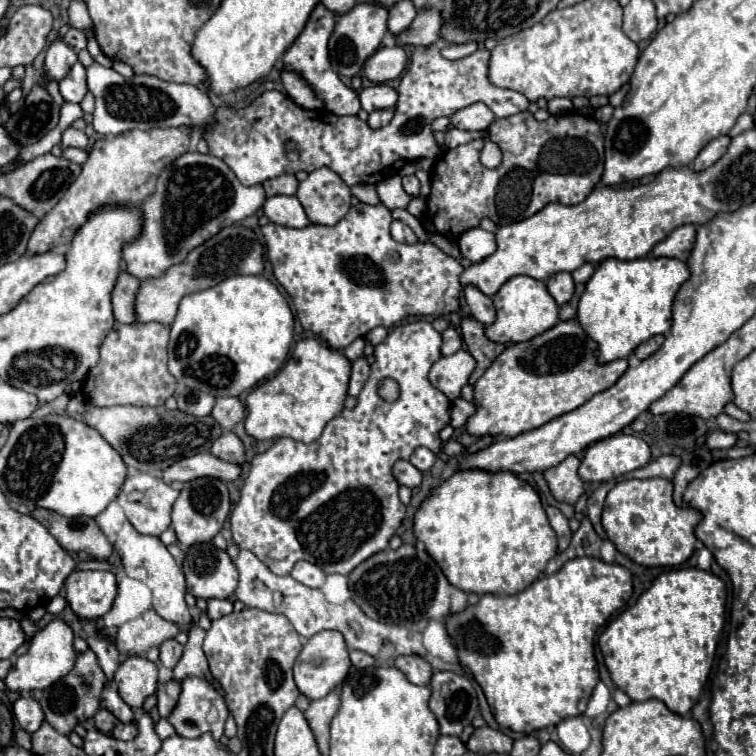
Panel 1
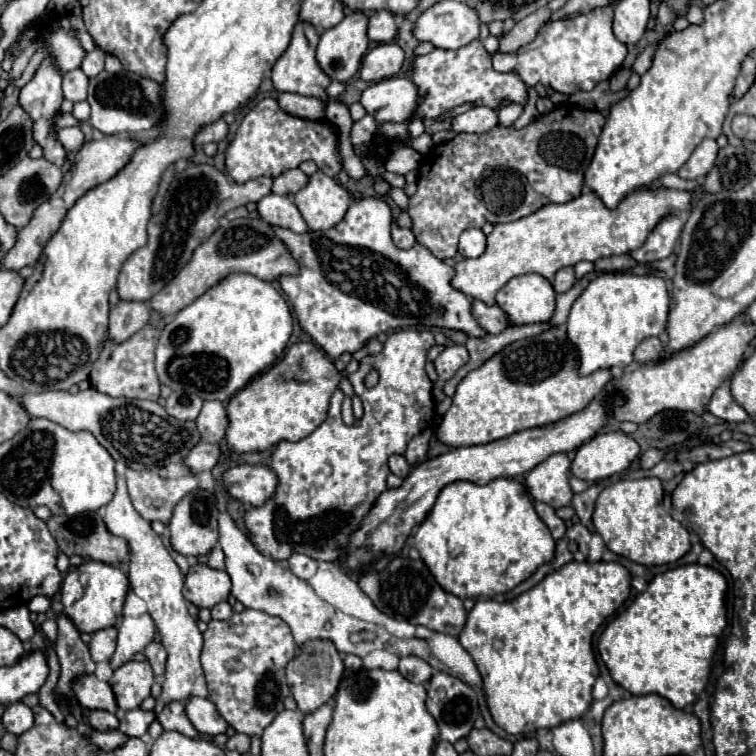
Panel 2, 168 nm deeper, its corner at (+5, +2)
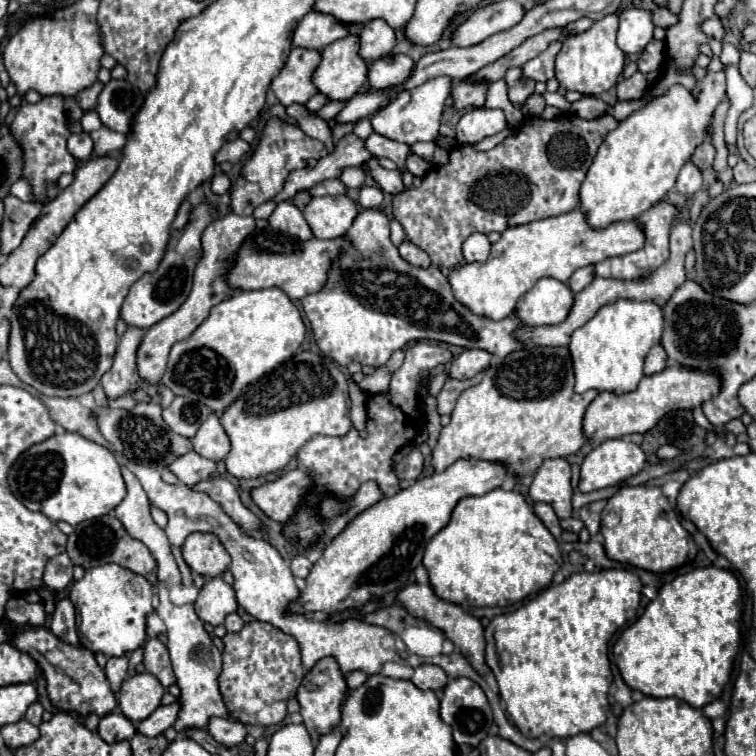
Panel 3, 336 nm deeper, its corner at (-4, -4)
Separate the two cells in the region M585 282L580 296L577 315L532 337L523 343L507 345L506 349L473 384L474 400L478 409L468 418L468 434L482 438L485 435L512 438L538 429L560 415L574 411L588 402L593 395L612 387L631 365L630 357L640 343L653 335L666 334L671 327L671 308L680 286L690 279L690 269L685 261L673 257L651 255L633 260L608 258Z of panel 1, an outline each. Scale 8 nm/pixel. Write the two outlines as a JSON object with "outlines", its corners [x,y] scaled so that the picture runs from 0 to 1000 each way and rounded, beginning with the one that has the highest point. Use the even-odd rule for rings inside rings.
{"outlines":[[[[861,337],[837,344],[804,341],[792,349],[774,373],[761,421],[778,444],[794,458],[792,480],[806,480],[820,474],[833,475],[841,458],[861,448],[864,443],[881,442],[886,435],[892,394],[899,378],[913,369],[913,356],[909,347],[899,343]]],[[[765,422],[739,427],[692,454],[671,456],[669,462],[626,508],[632,541],[619,553],[619,574],[677,579],[712,567],[741,549],[759,544],[784,522],[810,512],[835,483],[833,475],[792,480],[794,458],[778,444]]]]}

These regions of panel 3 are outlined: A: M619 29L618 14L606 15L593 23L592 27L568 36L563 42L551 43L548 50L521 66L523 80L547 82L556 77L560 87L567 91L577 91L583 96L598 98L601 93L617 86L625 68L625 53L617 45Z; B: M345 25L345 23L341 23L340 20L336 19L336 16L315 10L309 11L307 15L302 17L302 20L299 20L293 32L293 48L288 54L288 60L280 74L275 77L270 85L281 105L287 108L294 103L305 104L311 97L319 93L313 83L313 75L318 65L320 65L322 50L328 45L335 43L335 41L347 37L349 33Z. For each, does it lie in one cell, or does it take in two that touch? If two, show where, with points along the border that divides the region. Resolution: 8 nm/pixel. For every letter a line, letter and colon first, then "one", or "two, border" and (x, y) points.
A: two, border (561, 42), (560, 48), (554, 57), (555, 76)
B: two, border (293, 47), (303, 46), (321, 50)

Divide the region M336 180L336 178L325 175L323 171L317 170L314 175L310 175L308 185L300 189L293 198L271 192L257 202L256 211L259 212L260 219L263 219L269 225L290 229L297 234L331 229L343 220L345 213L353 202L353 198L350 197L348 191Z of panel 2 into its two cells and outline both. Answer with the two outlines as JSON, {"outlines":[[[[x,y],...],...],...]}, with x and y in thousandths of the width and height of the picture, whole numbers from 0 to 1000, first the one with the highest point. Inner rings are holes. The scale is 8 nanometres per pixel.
{"outlines":[[[[419,225],[410,231],[407,245],[389,258],[390,271],[410,307],[438,303],[446,298],[467,267],[460,253],[444,238]]],[[[358,254],[340,267],[339,279],[343,280],[344,290],[358,299],[384,303],[393,310],[410,307],[388,262]]]]}

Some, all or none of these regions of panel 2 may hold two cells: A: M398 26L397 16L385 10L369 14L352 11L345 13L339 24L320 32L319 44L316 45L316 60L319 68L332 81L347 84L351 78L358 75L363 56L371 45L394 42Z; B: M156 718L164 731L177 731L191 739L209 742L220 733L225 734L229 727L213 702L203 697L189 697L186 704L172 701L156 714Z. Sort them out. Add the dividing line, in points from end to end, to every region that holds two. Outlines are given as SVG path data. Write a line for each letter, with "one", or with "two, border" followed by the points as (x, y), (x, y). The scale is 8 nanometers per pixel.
A: two, border (368, 14), (366, 36), (371, 44)
B: two, border (185, 704), (184, 711), (188, 720), (203, 735), (212, 737)

